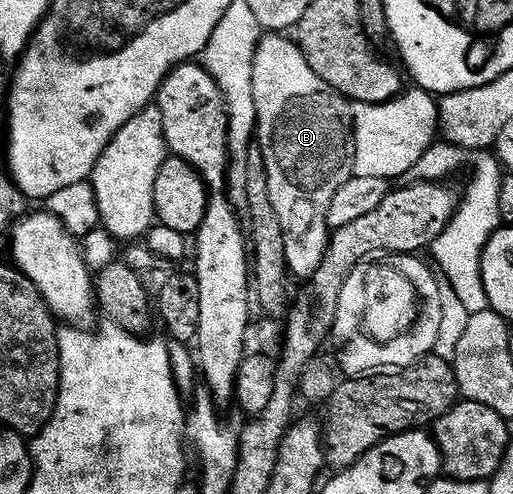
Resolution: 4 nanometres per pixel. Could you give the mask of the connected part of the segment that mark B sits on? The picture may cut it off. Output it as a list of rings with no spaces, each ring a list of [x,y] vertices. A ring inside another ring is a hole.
[[[266,35],[263,36],[262,42],[256,47],[254,71],[252,73],[252,91],[256,99],[256,119],[258,120],[256,144],[264,155],[264,167],[268,171],[268,191],[272,195],[272,207],[276,207],[276,215],[280,219],[280,227],[284,227],[284,255],[286,256],[287,270],[295,278],[298,276],[303,277],[303,279],[309,279],[314,276],[316,267],[320,267],[320,263],[328,251],[328,243],[330,242],[330,234],[332,232],[328,223],[328,215],[332,207],[332,199],[336,199],[336,191],[340,191],[340,187],[347,185],[354,177],[354,160],[356,159],[354,110],[351,102],[340,96],[332,87],[328,87],[328,83],[324,83],[324,79],[320,79],[320,75],[316,75],[316,71],[312,71],[312,67],[308,67],[308,59],[304,59],[304,55],[300,51],[298,44],[291,40],[291,38],[289,41],[286,37],[289,36]]]

